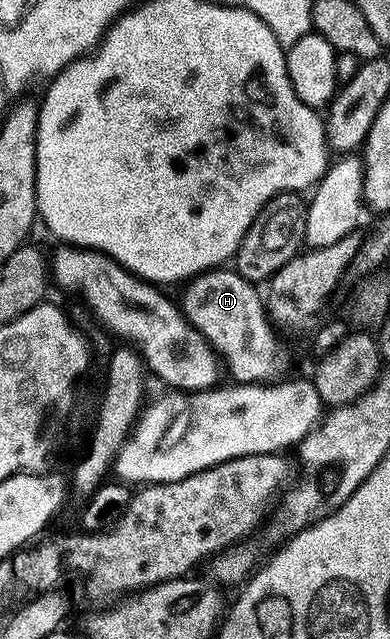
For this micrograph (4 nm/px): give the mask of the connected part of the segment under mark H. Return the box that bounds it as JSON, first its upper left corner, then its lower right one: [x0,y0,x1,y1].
[178,269,292,385]

